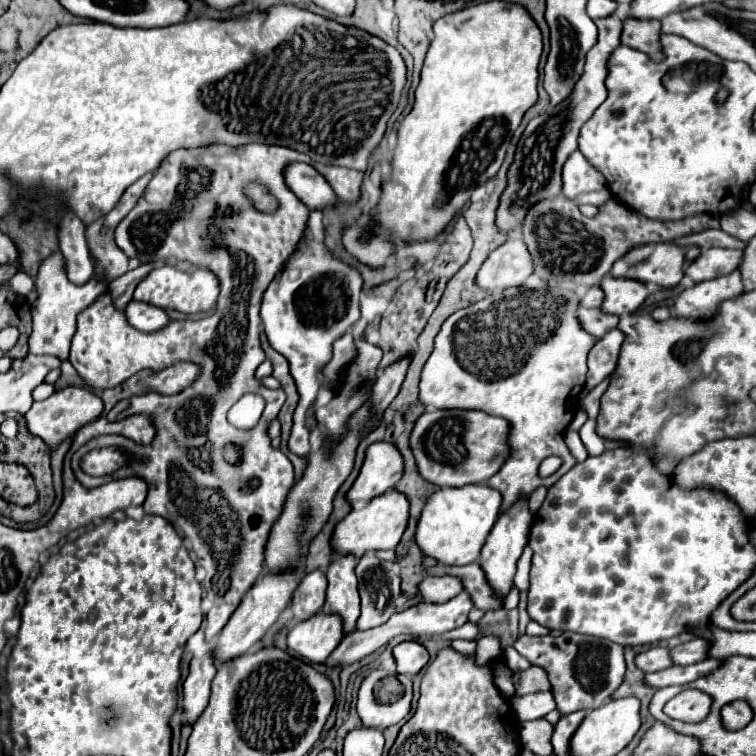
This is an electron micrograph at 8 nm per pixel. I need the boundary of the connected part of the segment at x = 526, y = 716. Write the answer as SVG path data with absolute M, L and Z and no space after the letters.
M543 691L543 693L533 693L533 695L513 699L511 707L519 721L533 721L533 719L541 719L549 711L553 711L555 699L553 699L551 691L547 691L547 693Z

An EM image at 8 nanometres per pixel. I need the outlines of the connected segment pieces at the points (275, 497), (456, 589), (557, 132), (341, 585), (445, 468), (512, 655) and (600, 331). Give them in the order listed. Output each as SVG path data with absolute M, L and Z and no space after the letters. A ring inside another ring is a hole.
M253 143L253 145L245 145L245 147L221 147L221 145L213 145L213 147L199 147L199 149L193 149L193 151L173 151L173 155L169 155L169 159L165 159L165 163L163 163L163 167L155 173L155 177L151 179L151 183L147 185L147 189L145 189L145 193L143 193L143 197L137 201L137 205L133 207L133 211L115 227L115 241L117 241L117 245L123 249L123 253L127 255L127 257L137 257L137 259L143 259L143 261L157 261L157 259L175 259L175 261L187 261L187 263L191 263L191 265L197 265L197 267L205 267L205 269L211 269L213 273L217 273L217 279L219 279L219 283L221 283L221 293L219 293L219 301L217 301L217 309L209 315L209 317L205 317L205 319L199 319L199 321L187 321L187 319L177 319L177 321L173 321L173 323L169 323L169 325L165 325L163 329L159 329L159 331L153 331L153 333L143 333L143 331L137 331L137 329L133 329L129 323L127 323L127 315L125 313L121 313L115 305L113 305L113 299L111 299L110 292L105 292L101 297L97 297L85 311L81 311L79 315L77 315L77 331L75 331L75 337L73 337L73 341L71 341L71 357L69 357L69 361L71 361L71 365L77 369L77 373L81 375L81 379L85 381L85 383L89 383L91 387L95 387L95 389L105 389L105 387L117 387L122 384L125 380L130 378L135 373L141 371L141 369L153 369L153 371L161 371L161 369L165 369L165 367L169 367L169 365L173 365L175 361L191 361L191 363L197 363L199 367L201 367L201 375L199 375L199 379L193 383L193 385L189 385L187 389L183 389L181 393L177 393L177 395L169 395L169 397L163 397L163 395L159 395L159 393L147 393L147 395L141 395L141 397L131 397L131 399L121 399L109 413L107 413L107 419L125 419L125 415L137 415L137 413L147 413L151 419L153 419L153 423L155 423L155 427L157 427L157 437L149 443L149 445L135 445L135 447L131 447L131 451L133 451L133 455L137 455L137 459L139 461L135 461L133 465L129 465L127 469L123 469L123 471L127 471L127 473L123 473L123 475L127 475L127 477L131 477L131 475L135 475L135 477L139 477L139 479L143 479L145 483L147 483L147 487L149 487L149 493L147 493L147 499L145 499L145 505L143 505L143 509L145 509L145 513L149 513L149 515L161 515L161 517L165 517L167 521L171 521L171 525L175 525L177 529L181 529L183 533L185 533L185 537L189 537L191 539L191 543L193 543L193 551L197 553L197 559L199 559L199 563L201 563L201 567L207 571L207 577L205 577L205 581L203 581L203 585L205 585L205 589L207 589L207 597L211 599L211 603L213 603L213 607L209 609L209 613L207 613L207 627L205 627L205 639L207 641L213 641L219 633L221 633L221 629L225 627L225 623L229 621L229 617L233 615L233 611L239 607L239 603L241 603L241 599L243 599L243 595L253 587L253 583L257 581L257 577L259 575L263 575L263 571L265 571L265 557L263 557L263 549L265 549L265 543L267 543L267 537L269 537L269 531L271 531L271 527L273 527L273 523L277 521L277 517L281 515L281 511L283 511L283 503L285 503L285 497L287 497L287 493L289 493L289 489L291 489L291 485L295 483L295 479L293 479L293 465L291 465L291 461L285 457L285 454L280 451L280 449L273 449L271 447L271 439L269 439L269 435L267 435L267 427L269 427L269 423L277 417L277 413L279 413L279 409L283 407L283 403L285 403L285 411L281 411L279 413L279 421L281 421L281 443L287 443L287 439L289 439L289 433L291 433L291 425L293 425L293 411L295 411L295 407L297 407L297 401L299 401L299 395L297 395L297 389L295 389L295 381L293 381L293 377L291 377L291 373L289 373L289 363L287 363L287 359L281 355L281 353L277 353L271 345L269 345L269 341L265 339L261 339L261 317L259 317L259 307L261 307L261 297L263 297L263 293L265 293L265 289L267 289L267 285L273 281L273 277L281 271L281 267L283 267L283 263L287 261L287 257L295 251L295 247L297 247L297 243L301 241L301 237L303 237L303 231L305 231L305 225L307 225L307 219L309 219L309 209L293 195L293 191L287 187L287 183L285 183L285 177L283 177L283 171L285 171L285 167L289 165L289 163L297 163L297 161L301 161L301 163L307 163L307 165L311 165L311 167L315 167L329 183L331 183L331 187L333 189L345 189L345 203L349 205L349 203L357 203L359 199L361 199L361 183L363 183L363 173L361 171L353 171L353 169L345 169L345 167L329 167L329 165L323 165L323 163L313 163L307 155L301 155L301 153L297 153L297 151L293 151L293 149L287 149L287 147L273 147L273 145L259 145L259 143ZM256 182L261 183L262 185L267 185L269 187L269 191L273 193L273 195L277 195L277 199L279 199L279 203L281 203L281 209L277 209L277 213L273 213L273 215L265 215L265 213L259 213L257 209L253 209L253 207L249 207L249 201L247 201L247 197L243 197L243 185L247 185L247 183ZM179 193L193 193L193 197L183 197L181 199L181 203L179 203ZM265 355L267 355L267 359L271 359L271 363L273 363L273 375L281 381L281 387L283 387L283 391L273 391L273 389L267 389L267 387L263 387L261 385L261 381L255 377L255 369L265 361ZM245 393L259 393L263 399L265 399L265 411L263 411L263 419L259 419L259 423L251 429L251 431L241 431L241 429L237 429L237 427L233 427L229 421L227 421L227 411L233 407L233 403L237 403ZM227 445L237 445L239 449L241 449L241 459L239 459L239 463L237 465L229 465L225 459L223 459L223 449L227 447Z
M425 575L425 579L419 583L419 595L421 601L425 603L441 603L441 601L449 601L451 597L459 595L463 591L461 587L461 579L457 577L433 577L433 575Z
M611 15L607 19L597 19L595 21L599 29L599 37L595 47L587 53L587 63L581 79L577 81L577 87L569 99L557 107L551 107L545 115L539 115L529 121L525 127L517 151L515 151L515 161L511 163L507 171L507 187L499 197L499 207L497 207L497 229L499 233L511 237L515 229L523 227L523 219L527 211L537 205L543 199L553 199L561 191L561 169L563 163L569 159L573 151L579 149L577 137L579 129L583 123L591 119L595 109L607 99L607 89L605 89L605 79L607 79L607 61L621 45L621 31L623 31L623 21L617 15Z
M333 555L327 579L329 579L327 599L321 611L327 615L339 615L343 619L343 635L353 633L357 629L357 619L359 619L355 559L349 555L347 557Z
M425 411L409 435L417 471L437 487L463 487L493 477L507 453L507 421L483 411Z
M507 647L507 649L505 649L505 657L507 657L507 665L509 665L513 671L521 671L521 669L529 669L529 667L531 667L531 663L529 663L525 657L521 657L513 647Z
M577 309L579 313L577 313L577 317L579 317L579 321L583 323L581 327L591 335L593 333L593 337L597 339L597 341L601 341L603 339L603 335L605 333L609 333L611 329L615 329L617 327L617 323L619 323L619 317L615 317L615 315L605 315L605 313L601 313L599 309Z

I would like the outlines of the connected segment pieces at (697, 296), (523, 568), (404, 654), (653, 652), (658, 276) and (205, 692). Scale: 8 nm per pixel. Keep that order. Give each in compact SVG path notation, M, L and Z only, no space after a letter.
M737 269L727 277L697 283L695 287L691 287L691 291L683 291L675 303L675 315L709 319L717 313L717 305L721 301L737 297L741 293L741 273Z
M525 547L521 559L519 559L519 567L517 567L517 575L515 575L515 587L519 591L527 591L529 587L529 563L531 563L531 547Z
M417 641L399 643L393 649L393 657L397 661L397 673L401 675L417 675L429 661L427 649Z
M651 647L643 653L635 655L635 665L649 673L649 671L659 671L659 669L667 669L671 667L671 659L669 659L669 649L667 647Z
M675 243L641 245L617 261L611 275L617 279L641 281L645 285L653 283L661 289L673 289L683 279L683 263L685 249Z
M207 653L203 659L191 661L191 673L183 683L183 723L193 725L203 709L209 703L211 695L211 681L217 673L217 665Z

